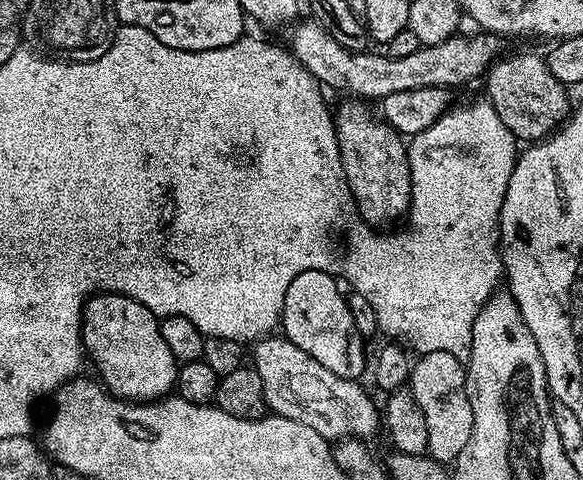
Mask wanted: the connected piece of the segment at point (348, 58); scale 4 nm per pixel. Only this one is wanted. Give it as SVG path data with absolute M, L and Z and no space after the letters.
M300 19L290 29L292 30L291 44L289 43L291 55L301 62L301 66L305 66L305 70L309 70L309 74L315 77L320 85L328 84L339 92L347 92L343 94L353 98L364 98L369 102L372 102L371 100L382 102L389 94L397 94L397 90L454 89L455 84L467 84L478 76L480 79L495 63L501 52L500 37L483 30L476 31L474 33L476 36L456 34L440 44L421 46L413 50L413 54L405 54L405 58L393 58L382 51L354 52L345 50L341 42L334 41L329 30L325 30L315 19L306 19Z

